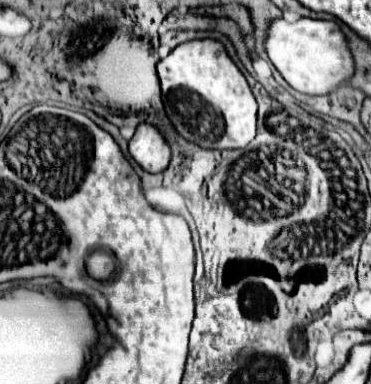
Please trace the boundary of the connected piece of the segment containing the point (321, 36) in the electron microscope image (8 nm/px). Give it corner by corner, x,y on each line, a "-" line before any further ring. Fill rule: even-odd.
283,17
273,19
267,27
265,53
269,55
281,77
297,91
307,95
331,93
335,87
343,85
353,71
353,57
347,51
345,37
335,21
299,17
287,21

